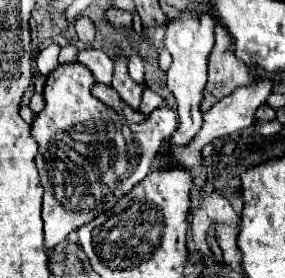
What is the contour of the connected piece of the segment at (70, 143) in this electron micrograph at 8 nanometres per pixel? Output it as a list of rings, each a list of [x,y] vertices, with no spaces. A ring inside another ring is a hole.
[[[79,62],[55,68],[45,84],[45,108],[31,124],[31,136],[39,142],[35,166],[43,186],[43,222],[45,248],[53,250],[85,222],[113,208],[137,182],[153,168],[159,148],[177,128],[173,110],[155,110],[137,126],[125,126],[125,118],[107,110],[103,102],[91,96],[93,74]]]

